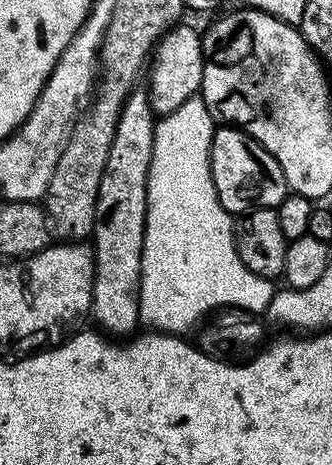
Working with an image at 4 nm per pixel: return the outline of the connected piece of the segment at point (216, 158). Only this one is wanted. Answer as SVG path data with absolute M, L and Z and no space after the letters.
M225 124L214 129L209 149L209 167L219 204L223 204L231 216L240 216L254 208L275 208L290 193L283 168L279 168L275 156L251 135L232 125Z

